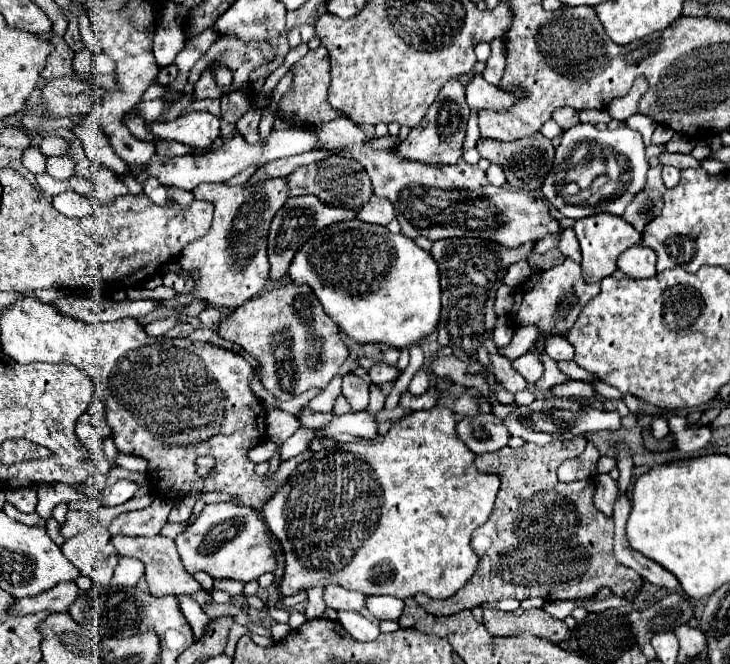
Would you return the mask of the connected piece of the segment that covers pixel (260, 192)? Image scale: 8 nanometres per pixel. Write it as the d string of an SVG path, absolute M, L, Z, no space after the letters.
M268 179L254 187L200 183L192 193L196 199L212 201L216 211L208 233L182 249L178 257L178 265L184 271L182 275L190 275L192 271L200 273L200 277L194 279L192 291L196 299L218 307L240 307L266 287L270 271L266 257L266 239L272 217L288 199L284 179Z

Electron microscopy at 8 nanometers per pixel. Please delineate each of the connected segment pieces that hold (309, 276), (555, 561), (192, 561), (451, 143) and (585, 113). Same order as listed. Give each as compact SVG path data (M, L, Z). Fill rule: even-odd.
M358 219L334 223L316 231L290 261L288 273L292 283L308 285L320 299L328 317L350 337L364 343L388 343L396 349L406 349L428 337L440 317L440 277L438 265L430 253L420 249L412 239L390 233L386 227L362 223Z
M574 437L572 441L564 443L552 443L552 445L534 445L526 443L518 449L506 447L492 453L480 453L476 455L476 467L482 473L496 473L502 481L496 505L484 525L480 525L472 533L472 549L480 557L476 573L470 577L470 581L456 593L456 597L448 597L444 601L430 599L428 595L416 595L414 601L424 607L428 613L442 617L442 615L454 615L464 609L474 609L482 603L494 603L506 597L514 599L528 599L528 597L542 597L548 601L556 599L590 599L594 597L602 587L610 589L614 595L632 601L640 589L644 579L632 571L630 567L624 567L616 555L614 555L614 519L606 517L602 511L594 507L594 491L596 481L574 481L574 483L562 483L556 477L556 469L572 457L578 457L586 447L584 437Z
M212 503L206 505L198 519L176 537L176 547L188 573L204 571L214 579L236 579L246 583L276 569L274 547L280 547L280 543L270 535L252 507Z
M448 79L440 89L436 101L430 105L426 117L414 127L406 141L398 145L400 157L408 157L412 161L424 163L456 163L464 153L464 137L466 137L466 123L468 123L468 103L464 95L464 85L460 79Z
M586 109L579 112L580 122L596 125L598 123L608 124L612 118L606 110Z

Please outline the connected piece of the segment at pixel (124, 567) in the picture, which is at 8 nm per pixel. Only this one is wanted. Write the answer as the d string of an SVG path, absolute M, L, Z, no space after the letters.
M122 557L116 571L114 571L112 583L114 585L124 585L124 587L134 587L142 575L144 575L144 563L142 561Z

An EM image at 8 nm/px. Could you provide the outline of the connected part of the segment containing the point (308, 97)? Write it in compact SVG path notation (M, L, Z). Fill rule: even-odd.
M318 47L308 51L296 65L294 65L294 83L290 91L284 95L280 103L280 115L290 123L314 123L320 125L324 121L332 121L332 117L340 117L336 109L332 109L326 101L328 95L328 81L330 81L330 65L328 65L328 51Z

